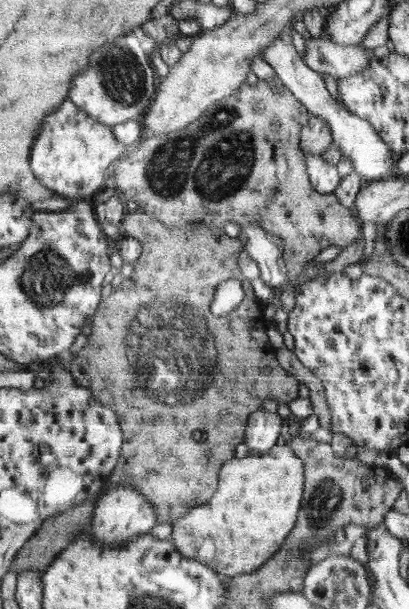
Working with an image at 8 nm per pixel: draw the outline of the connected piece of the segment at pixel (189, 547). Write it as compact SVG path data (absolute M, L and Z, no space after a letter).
M276 445L270 452L229 460L219 474L218 493L208 504L176 517L172 541L184 557L206 562L224 576L259 570L289 539L305 496L305 462L294 447Z

